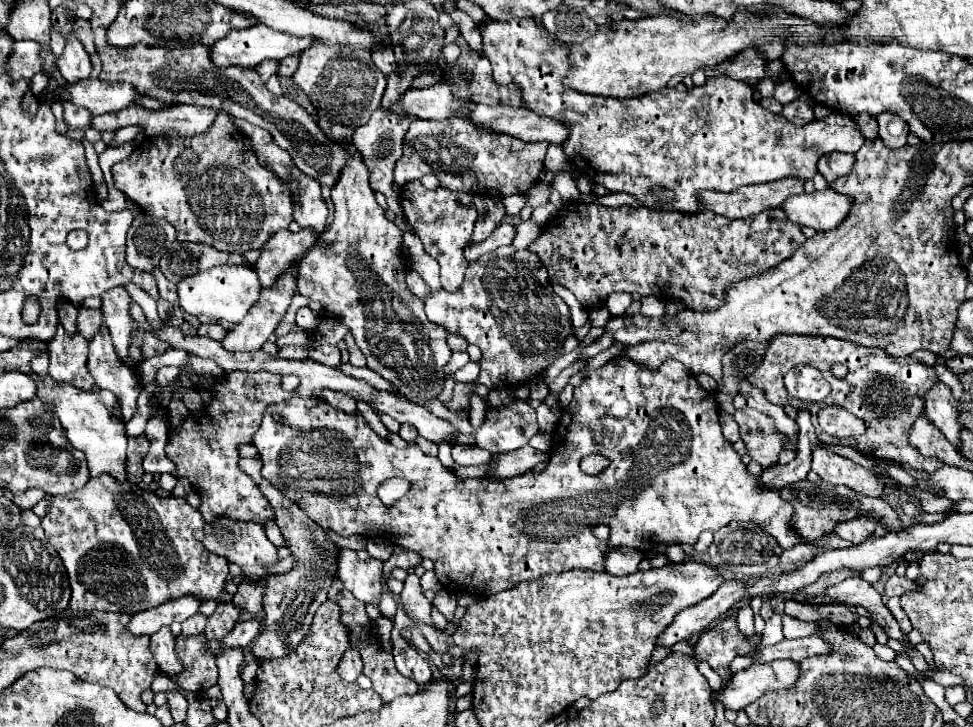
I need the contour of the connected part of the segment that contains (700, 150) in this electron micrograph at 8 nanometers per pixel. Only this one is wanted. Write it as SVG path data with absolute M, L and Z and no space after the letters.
M533 18L481 22L479 32L483 38L483 54L493 66L493 80L503 86L519 84L523 90L525 106L529 110L551 118L563 118L563 122L569 124L571 138L563 148L573 166L589 176L594 184L603 184L611 192L627 192L637 196L637 200L647 208L655 208L657 194L663 188L675 192L675 200L669 204L669 210L691 214L701 210L697 202L701 188L731 192L745 184L763 184L783 178L811 180L817 172L817 160L823 154L855 154L857 148L861 148L861 144L865 142L859 126L847 114L833 112L829 118L813 120L805 126L795 126L789 124L785 116L773 114L771 110L765 110L759 102L755 102L749 84L741 84L739 80L725 76L711 78L701 88L689 90L685 88L685 84L677 84L675 88L663 88L639 98L603 98L581 94L563 84L563 78L569 74L569 54L561 44L549 42L549 32L543 26L535 24Z

